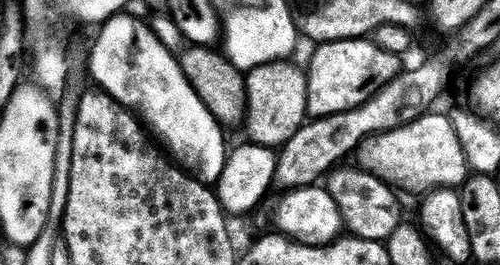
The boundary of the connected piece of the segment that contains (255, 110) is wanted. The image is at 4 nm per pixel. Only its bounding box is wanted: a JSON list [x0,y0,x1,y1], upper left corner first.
[246,61,308,148]

